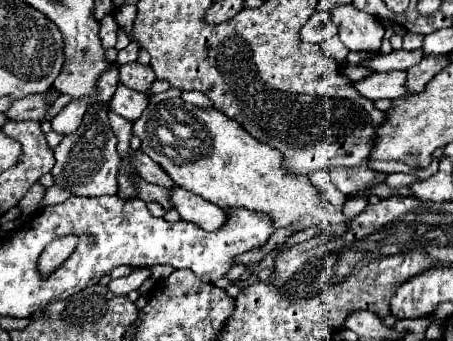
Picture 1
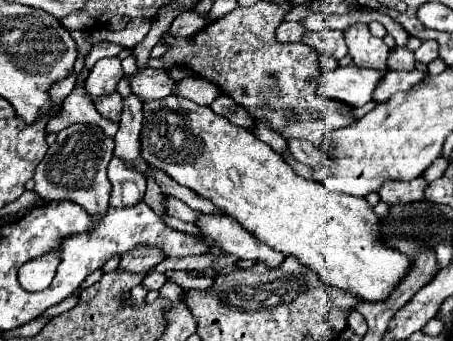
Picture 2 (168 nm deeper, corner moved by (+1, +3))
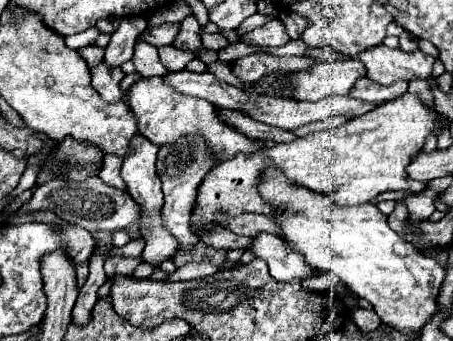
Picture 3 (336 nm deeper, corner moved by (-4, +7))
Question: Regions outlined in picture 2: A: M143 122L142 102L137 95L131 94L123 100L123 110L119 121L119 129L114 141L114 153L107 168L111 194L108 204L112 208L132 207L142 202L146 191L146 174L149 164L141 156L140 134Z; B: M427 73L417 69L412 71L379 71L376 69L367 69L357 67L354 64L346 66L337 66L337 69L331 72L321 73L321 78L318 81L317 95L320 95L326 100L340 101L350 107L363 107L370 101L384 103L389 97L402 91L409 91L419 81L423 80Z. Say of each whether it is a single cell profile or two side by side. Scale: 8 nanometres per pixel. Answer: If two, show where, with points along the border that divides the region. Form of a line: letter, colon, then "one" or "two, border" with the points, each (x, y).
A: two, border (114, 157), (117, 156), (123, 162), (145, 174)
B: two, border (384, 71), (371, 93), (372, 99)

